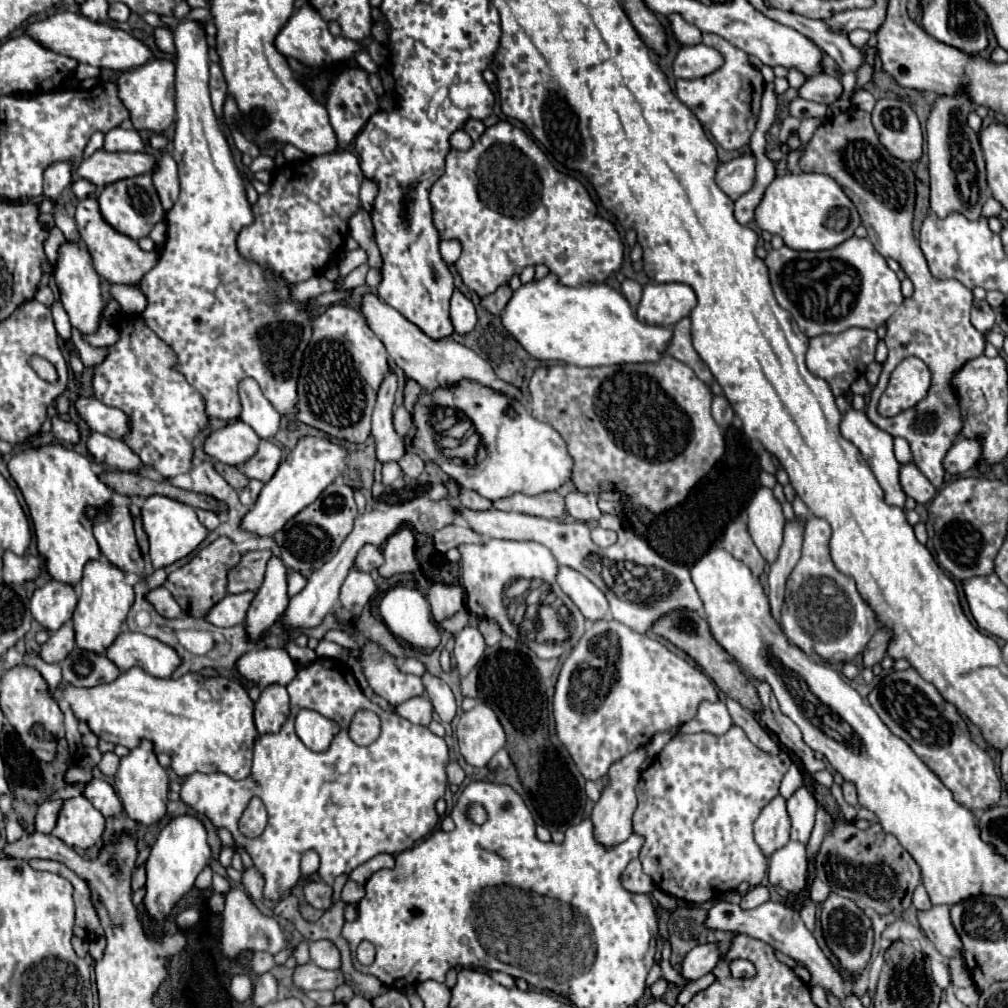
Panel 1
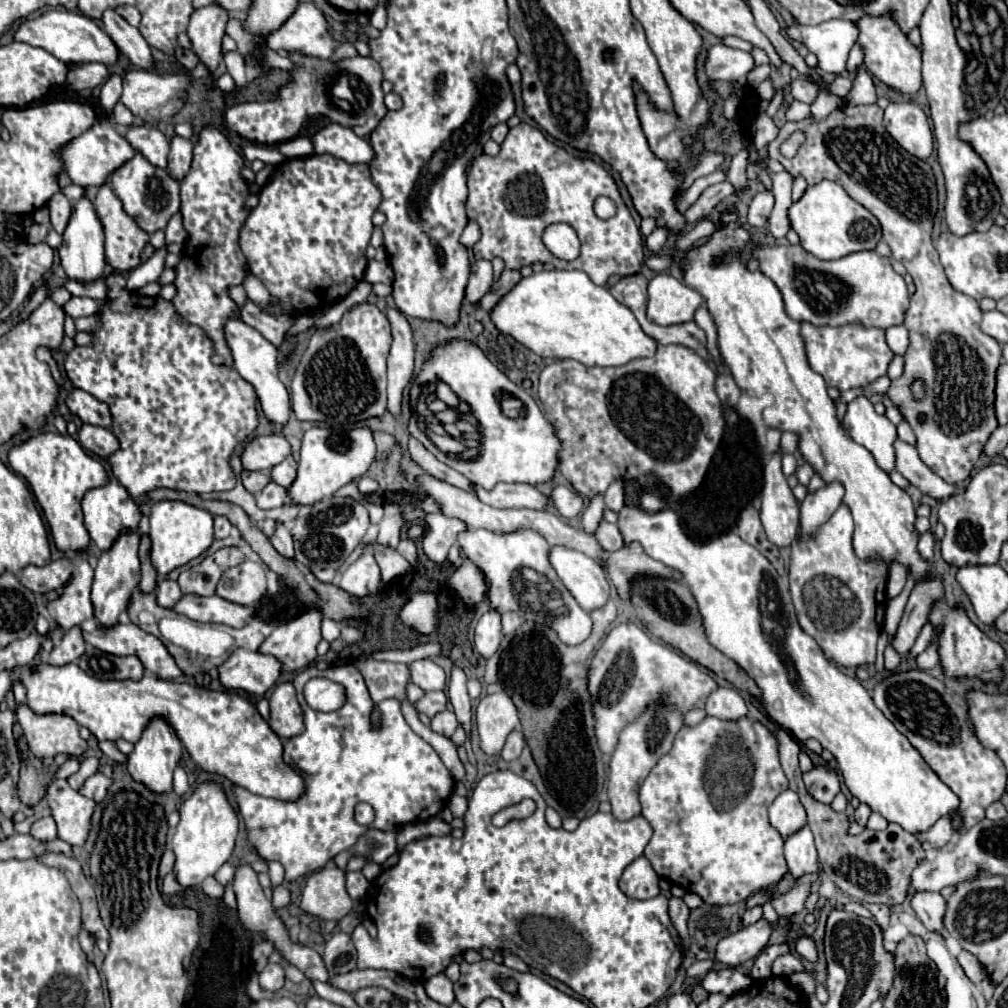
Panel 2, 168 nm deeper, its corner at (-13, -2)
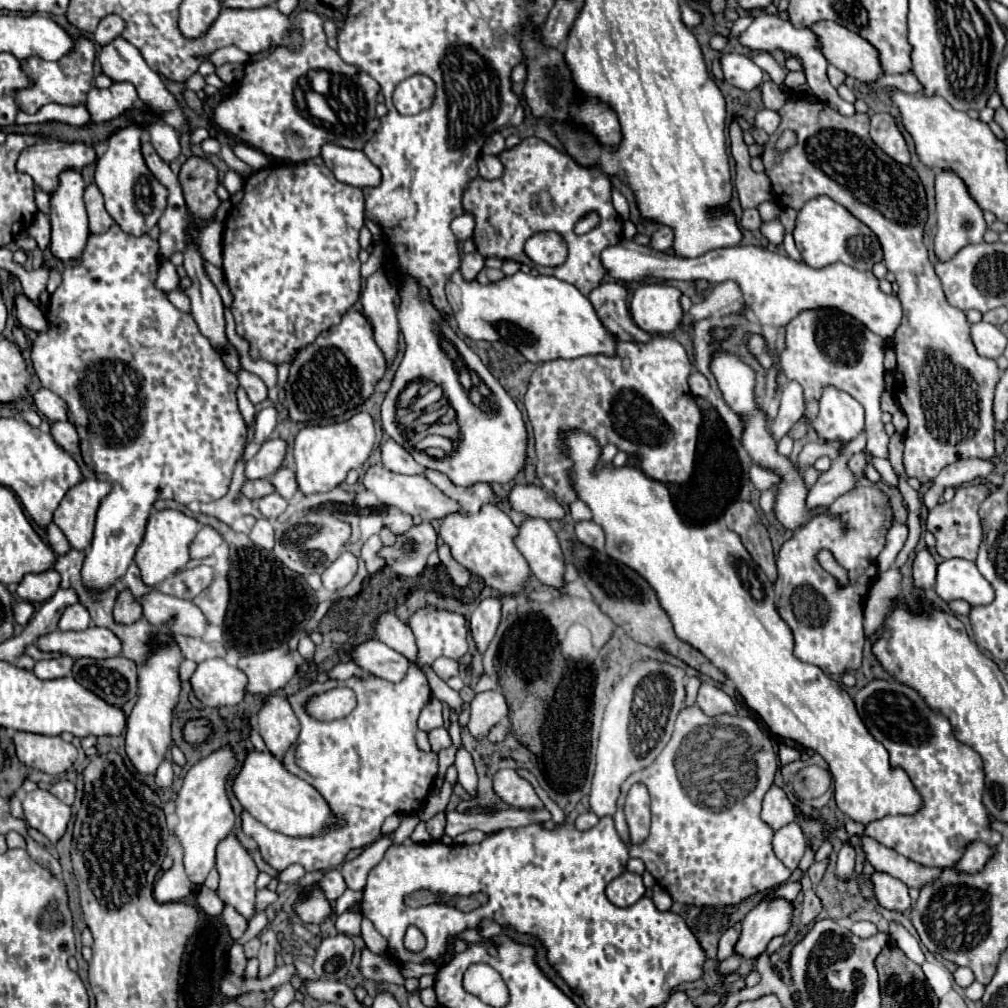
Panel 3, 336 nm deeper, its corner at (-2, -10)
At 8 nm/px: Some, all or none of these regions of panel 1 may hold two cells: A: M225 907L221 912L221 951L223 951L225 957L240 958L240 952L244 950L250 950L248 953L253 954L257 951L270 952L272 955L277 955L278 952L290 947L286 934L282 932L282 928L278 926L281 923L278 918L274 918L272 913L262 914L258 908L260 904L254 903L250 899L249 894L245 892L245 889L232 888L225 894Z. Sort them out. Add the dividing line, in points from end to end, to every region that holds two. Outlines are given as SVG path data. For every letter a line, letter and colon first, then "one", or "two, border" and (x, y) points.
A: one

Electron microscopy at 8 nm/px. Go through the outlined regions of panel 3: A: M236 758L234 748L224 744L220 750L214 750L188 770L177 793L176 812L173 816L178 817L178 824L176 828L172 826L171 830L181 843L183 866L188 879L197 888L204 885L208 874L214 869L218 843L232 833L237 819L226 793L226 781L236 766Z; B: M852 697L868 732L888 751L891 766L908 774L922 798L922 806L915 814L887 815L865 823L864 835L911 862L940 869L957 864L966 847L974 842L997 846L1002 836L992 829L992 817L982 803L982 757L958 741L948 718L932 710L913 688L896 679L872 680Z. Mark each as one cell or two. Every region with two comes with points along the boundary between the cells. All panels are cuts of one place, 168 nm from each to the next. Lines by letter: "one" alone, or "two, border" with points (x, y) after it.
A: one
B: one

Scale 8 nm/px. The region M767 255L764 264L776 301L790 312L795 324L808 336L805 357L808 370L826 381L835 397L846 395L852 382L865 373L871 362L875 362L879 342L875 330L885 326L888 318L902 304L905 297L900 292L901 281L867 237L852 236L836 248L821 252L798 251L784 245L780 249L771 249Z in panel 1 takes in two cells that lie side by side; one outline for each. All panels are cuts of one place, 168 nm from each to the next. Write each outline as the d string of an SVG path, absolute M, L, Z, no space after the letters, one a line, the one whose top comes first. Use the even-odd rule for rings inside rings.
M852 236L836 248L821 252L798 251L784 245L780 249L771 249L767 255L764 264L775 299L784 310L790 312L793 321L808 339L820 334L837 334L853 327L878 330L885 326L905 298L900 292L901 281L898 276L867 237L862 239Z
M848 328L837 334L820 334L809 338L806 351L806 366L808 370L828 383L835 397L846 395L850 391L851 384L862 376L871 362L875 362L875 352L879 336L876 331L865 328Z

